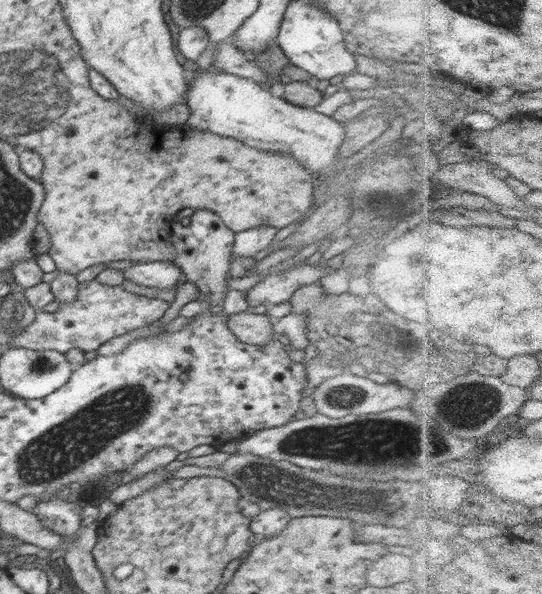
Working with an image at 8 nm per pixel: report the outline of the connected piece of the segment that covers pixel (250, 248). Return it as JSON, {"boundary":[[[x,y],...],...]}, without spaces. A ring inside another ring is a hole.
{"boundary":[[[256,226],[246,231],[239,231],[235,234],[235,243],[231,257],[253,258],[260,251],[269,248],[270,242],[276,235],[279,228],[272,226]]]}

